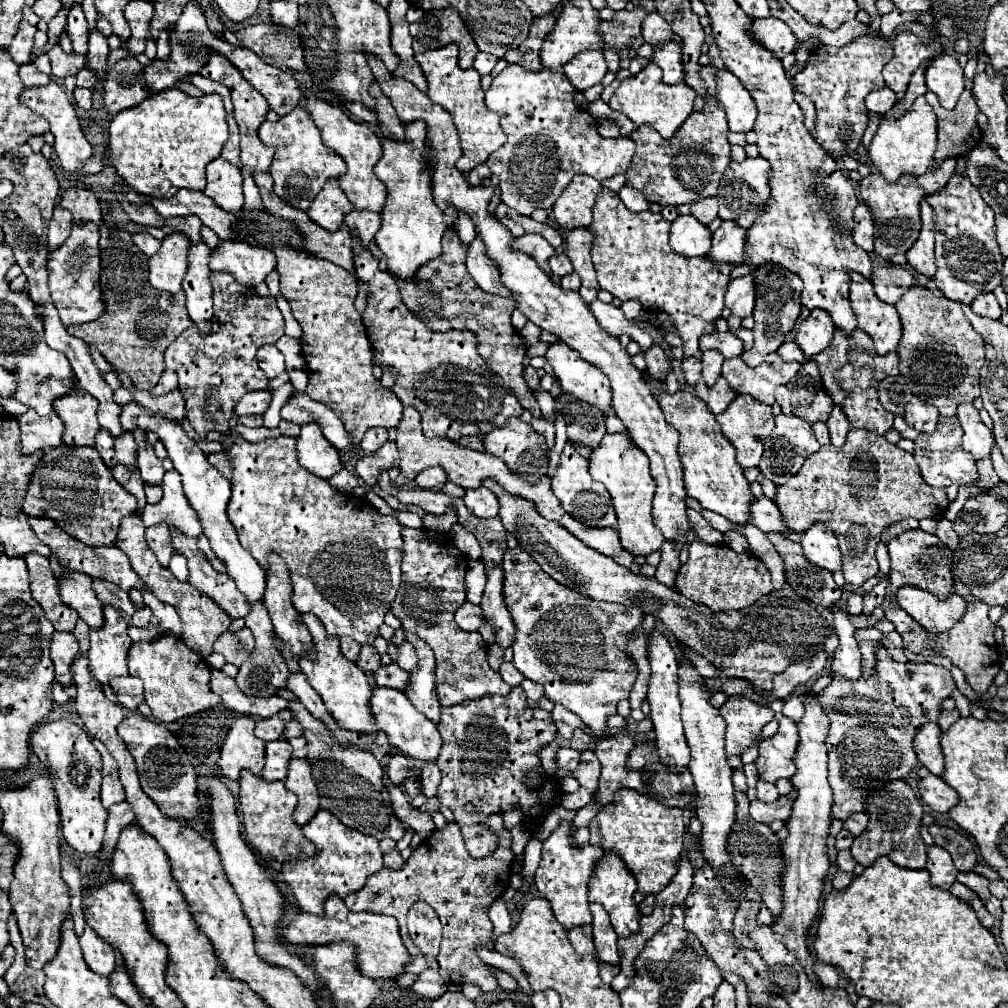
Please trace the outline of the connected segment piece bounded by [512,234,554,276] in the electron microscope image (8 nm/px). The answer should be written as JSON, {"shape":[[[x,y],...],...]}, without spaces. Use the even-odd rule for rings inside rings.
{"shape":[[[524,234],[522,238],[514,238],[512,248],[518,250],[518,252],[524,252],[528,256],[532,256],[538,262],[538,266],[548,276],[552,276],[552,272],[548,268],[548,258],[554,254],[554,248],[542,236],[538,236],[538,234]]]}

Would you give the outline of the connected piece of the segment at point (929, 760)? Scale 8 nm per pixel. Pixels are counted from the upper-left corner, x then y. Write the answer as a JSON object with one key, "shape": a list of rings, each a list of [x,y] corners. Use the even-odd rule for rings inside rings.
{"shape":[[[926,722],[918,728],[914,736],[914,752],[918,760],[936,776],[942,776],[944,772],[944,756],[940,752],[940,734],[942,732],[936,722]]]}

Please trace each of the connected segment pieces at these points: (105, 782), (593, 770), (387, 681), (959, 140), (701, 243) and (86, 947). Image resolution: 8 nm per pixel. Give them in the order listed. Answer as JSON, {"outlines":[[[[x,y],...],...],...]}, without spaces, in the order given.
{"outlines":[[[[90,738],[90,740],[96,746],[96,750],[102,754],[102,764],[104,764],[102,766],[102,804],[104,808],[110,808],[112,804],[124,800],[124,788],[118,778],[118,764],[100,740],[96,738]]],[[[584,750],[580,754],[580,764],[572,774],[580,782],[582,788],[586,788],[588,792],[596,792],[598,776],[600,776],[600,764],[598,764],[598,760],[596,760],[592,750]]],[[[388,664],[388,666],[380,666],[374,672],[374,680],[378,686],[388,686],[388,688],[396,688],[402,690],[406,688],[406,680],[408,680],[408,672],[404,672],[402,668],[398,668],[398,664]]],[[[970,58],[968,64],[964,66],[964,80],[966,80],[966,88],[962,92],[962,96],[958,98],[958,104],[954,110],[944,110],[940,108],[940,104],[934,102],[934,94],[932,92],[926,92],[926,102],[934,108],[934,114],[938,118],[938,142],[936,142],[936,152],[934,152],[934,166],[938,166],[946,156],[960,156],[960,154],[968,154],[976,142],[982,138],[982,132],[978,128],[978,122],[976,122],[976,114],[980,112],[978,106],[976,106],[976,100],[972,96],[972,78],[974,78],[974,72],[976,72],[976,60]]],[[[678,216],[672,222],[670,246],[680,256],[706,256],[710,250],[712,234],[708,226],[700,224],[694,216]]],[[[86,926],[80,936],[80,948],[82,948],[84,960],[92,972],[96,972],[100,976],[110,976],[110,972],[116,966],[114,948],[106,940],[102,940],[90,926]]]]}

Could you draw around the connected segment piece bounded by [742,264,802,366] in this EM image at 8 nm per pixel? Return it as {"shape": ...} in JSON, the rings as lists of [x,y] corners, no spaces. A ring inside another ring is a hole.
{"shape":[[[762,266],[754,270],[756,278],[756,306],[754,306],[754,346],[750,352],[742,354],[742,360],[748,366],[762,364],[764,356],[768,352],[776,352],[780,344],[786,340],[786,334],[794,328],[798,316],[800,316],[800,292],[802,292],[802,280],[794,276],[792,272],[786,272],[778,266]]]}

